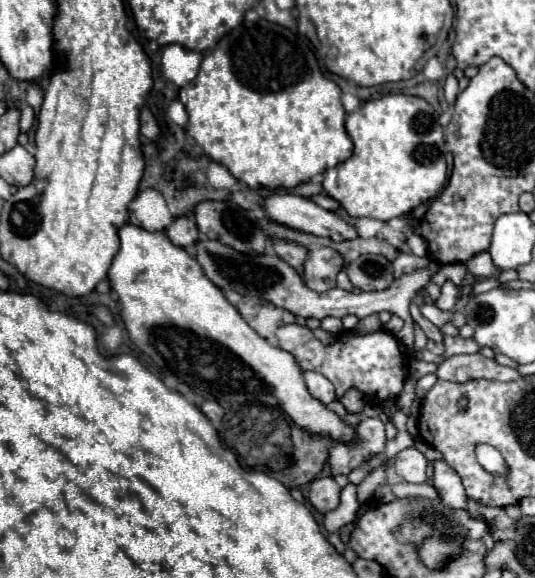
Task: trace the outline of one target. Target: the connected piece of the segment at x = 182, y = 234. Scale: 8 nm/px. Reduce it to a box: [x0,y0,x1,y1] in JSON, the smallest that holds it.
[164,216,198,246]

